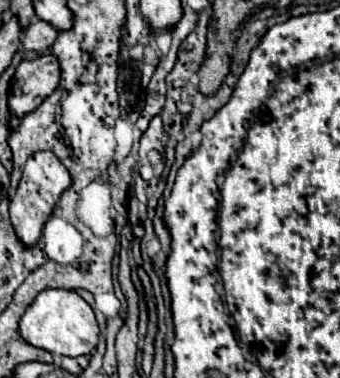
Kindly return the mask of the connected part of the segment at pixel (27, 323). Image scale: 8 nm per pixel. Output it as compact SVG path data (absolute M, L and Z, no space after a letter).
M44 290L44 292L40 292L22 316L20 332L28 344L32 344L36 348L44 348L58 356L92 354L96 350L98 336L100 336L94 310L74 290Z

